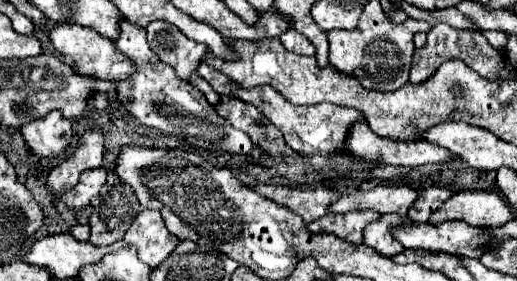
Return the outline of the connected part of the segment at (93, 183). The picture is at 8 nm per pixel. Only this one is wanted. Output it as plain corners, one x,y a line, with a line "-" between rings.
105,168
85,170
85,174
81,174
81,178
79,178
79,184
73,186
71,190
59,194
59,200
65,202
67,208
85,208
91,204
91,200
95,196
101,194
105,178
107,178

